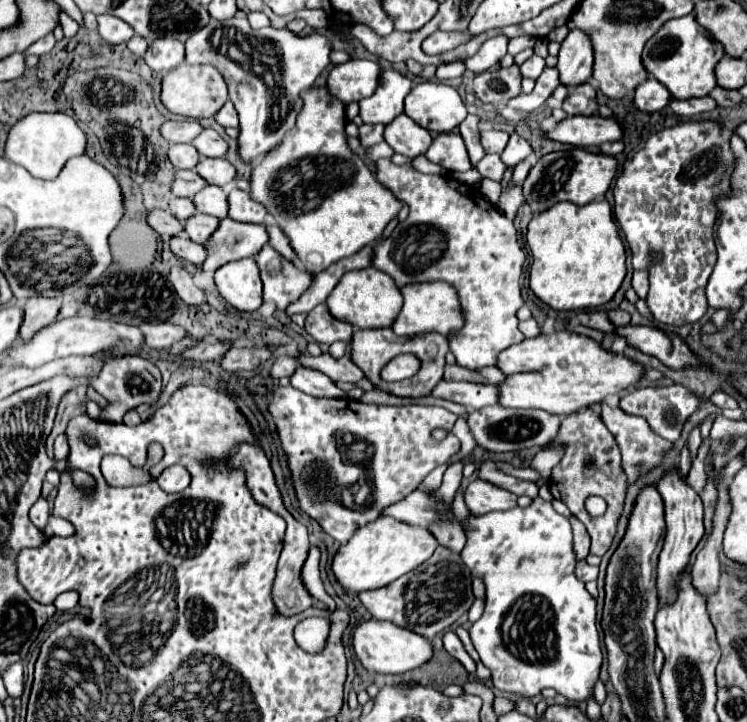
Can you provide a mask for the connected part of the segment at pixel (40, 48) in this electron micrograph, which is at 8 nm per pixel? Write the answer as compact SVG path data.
M49 33L49 35L45 35L43 39L39 39L39 41L35 41L29 49L27 49L27 55L45 55L45 53L49 53L51 49L55 47L55 37L53 37L53 33Z

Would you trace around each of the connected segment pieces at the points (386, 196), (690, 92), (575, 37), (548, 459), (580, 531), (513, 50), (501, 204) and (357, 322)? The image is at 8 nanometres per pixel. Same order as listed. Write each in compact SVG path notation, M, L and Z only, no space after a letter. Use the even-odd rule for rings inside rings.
M311 87L309 91L301 93L301 99L303 109L301 115L297 115L297 125L293 131L289 131L283 143L271 149L253 169L251 195L255 201L267 207L269 215L291 239L291 247L305 269L309 273L321 273L339 259L345 259L365 245L377 241L383 235L387 223L397 217L403 203L387 187L383 187L369 171L365 161L349 149L345 135L345 105L337 97L329 95L327 87Z
M695 13L669 19L645 45L643 49L643 65L659 79L675 99L691 99L691 97L703 97L709 95L711 89L717 87L715 79L715 65L725 55L721 43L705 31L695 19Z
M571 29L559 51L559 77L567 87L581 85L591 77L593 69L593 45L585 31Z
M553 447L553 449L543 449L539 451L535 457L533 457L533 463L531 467L547 481L549 475L551 475L551 469L553 465L561 459L561 449L559 447Z
M571 517L569 519L571 521L571 527L573 527L573 541L575 541L575 555L577 555L577 561L581 561L581 559L585 559L587 555L589 555L589 535L587 535L587 531L585 531L585 525L579 521L579 519L575 519L575 517Z
M518 36L512 39L509 39L507 52L513 56L517 55L521 51L527 48L533 48L537 38L533 36Z
M521 183L509 187L509 189L503 189L499 199L497 199L497 207L503 211L503 215L507 219L515 219L517 215L517 209L521 207L523 203L523 195L521 195Z
M375 267L345 273L343 279L337 283L337 287L327 297L327 307L335 315L335 319L347 321L359 329L391 327L401 311L401 303L403 303L403 297L395 281L387 273Z

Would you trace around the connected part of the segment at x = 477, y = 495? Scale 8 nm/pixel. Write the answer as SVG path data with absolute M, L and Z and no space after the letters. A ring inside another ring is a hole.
M483 479L471 481L463 493L463 499L471 515L485 515L489 511L507 511L517 507L517 495Z

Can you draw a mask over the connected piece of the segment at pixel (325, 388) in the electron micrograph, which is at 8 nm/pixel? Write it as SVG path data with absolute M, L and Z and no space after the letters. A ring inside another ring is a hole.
M297 367L295 373L289 377L291 379L291 385L307 395L313 395L313 397L333 397L333 399L339 399L343 397L345 393L335 387L335 383L323 375L321 371L315 371L315 369L305 369L305 367Z

